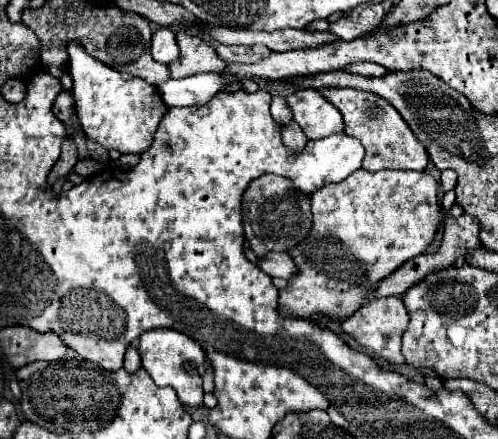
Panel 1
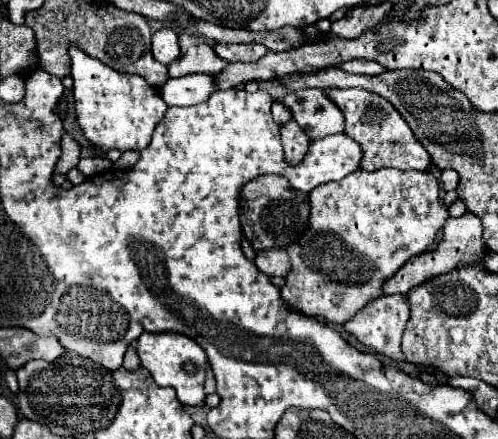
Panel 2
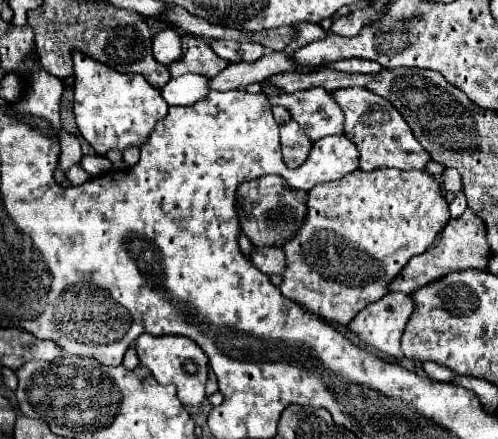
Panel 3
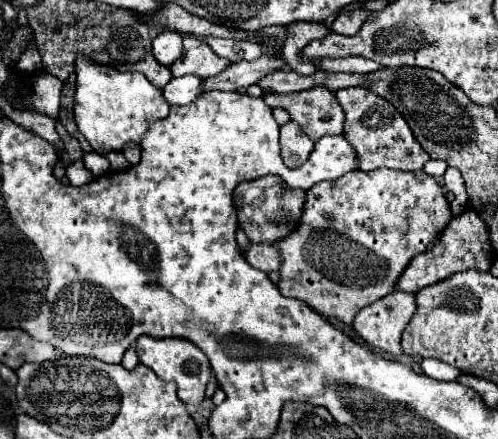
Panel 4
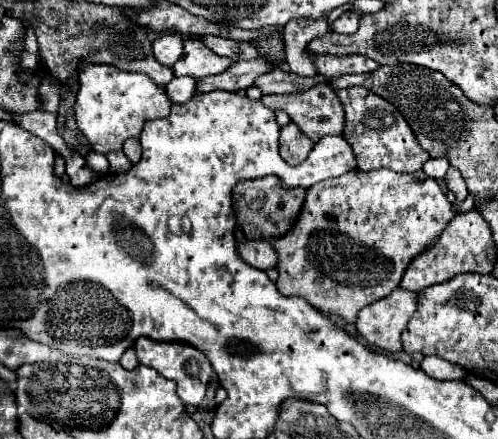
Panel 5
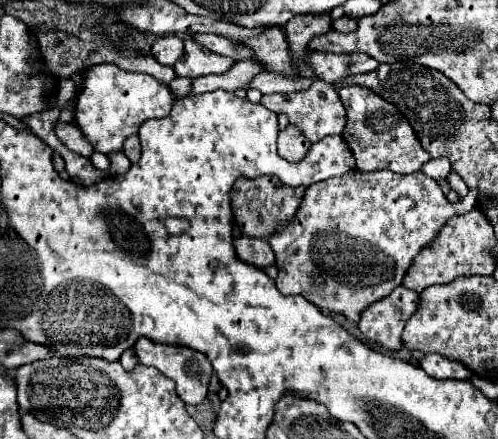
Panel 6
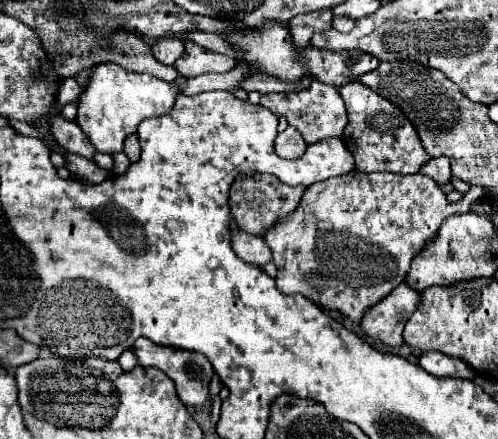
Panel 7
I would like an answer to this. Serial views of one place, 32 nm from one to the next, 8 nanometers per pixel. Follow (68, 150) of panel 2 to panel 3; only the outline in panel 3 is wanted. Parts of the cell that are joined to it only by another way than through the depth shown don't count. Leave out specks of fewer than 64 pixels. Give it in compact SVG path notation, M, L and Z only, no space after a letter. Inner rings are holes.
M60 130L60 146L62 146L62 154L60 154L58 168L66 172L68 168L80 162L82 150L80 150L80 142L74 136L70 136L66 130Z

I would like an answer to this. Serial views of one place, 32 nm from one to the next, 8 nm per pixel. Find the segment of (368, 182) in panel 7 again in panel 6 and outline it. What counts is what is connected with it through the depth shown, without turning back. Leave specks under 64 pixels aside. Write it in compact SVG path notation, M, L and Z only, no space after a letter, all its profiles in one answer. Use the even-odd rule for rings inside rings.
M350 170L344 176L316 182L306 188L304 202L294 220L282 230L268 238L276 254L276 288L286 294L300 294L324 314L342 314L350 322L358 322L360 312L386 298L396 286L400 286L412 258L428 246L440 228L456 214L470 212L476 204L476 192L470 190L466 198L450 204L440 190L438 182L424 176L424 172L396 174L390 170L360 172Z

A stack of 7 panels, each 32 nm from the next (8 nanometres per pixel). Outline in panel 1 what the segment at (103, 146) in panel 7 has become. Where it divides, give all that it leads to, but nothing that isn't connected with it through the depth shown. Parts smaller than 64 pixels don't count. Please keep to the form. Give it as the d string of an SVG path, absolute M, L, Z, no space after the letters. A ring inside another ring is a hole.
M68 42L68 72L74 80L74 106L82 130L88 138L102 144L106 150L118 150L122 154L142 154L152 146L154 130L166 114L166 104L158 92L142 78L116 72L100 60L88 56L76 42Z

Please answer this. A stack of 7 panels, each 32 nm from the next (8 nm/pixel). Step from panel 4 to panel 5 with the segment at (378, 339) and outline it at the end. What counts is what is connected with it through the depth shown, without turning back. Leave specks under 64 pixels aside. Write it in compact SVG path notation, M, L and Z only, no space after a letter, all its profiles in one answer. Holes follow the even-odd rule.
M396 288L384 300L376 300L360 312L356 318L356 330L368 340L368 344L378 346L386 352L402 352L400 334L408 320L416 312L416 292Z

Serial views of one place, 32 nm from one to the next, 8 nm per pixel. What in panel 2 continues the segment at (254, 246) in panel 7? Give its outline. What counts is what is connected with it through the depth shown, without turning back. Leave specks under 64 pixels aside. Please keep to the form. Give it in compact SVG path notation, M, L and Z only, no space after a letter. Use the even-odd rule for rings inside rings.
M266 250L266 252L260 252L256 256L254 264L268 276L282 276L284 278L292 270L286 250Z

